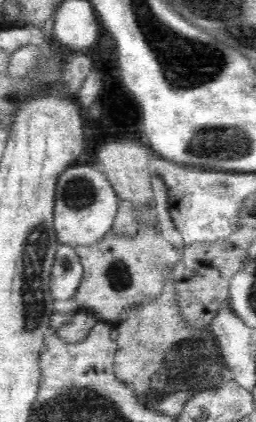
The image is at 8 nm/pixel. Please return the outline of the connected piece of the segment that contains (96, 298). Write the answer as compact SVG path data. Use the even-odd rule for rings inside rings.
M141 228L132 238L127 234L124 236L123 234L117 234L111 229L97 243L90 246L74 246L74 248L82 263L84 272L73 299L78 303L80 309L86 309L101 321L112 325L120 321L119 314L123 309L127 313L133 304L157 297L164 286L164 271L173 269L183 255L183 251L175 249L160 230L152 228Z

